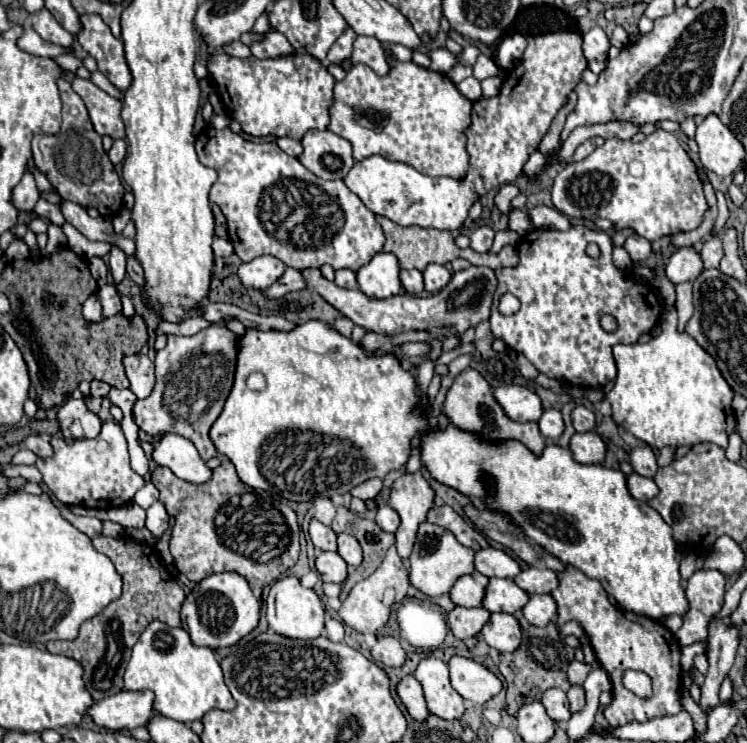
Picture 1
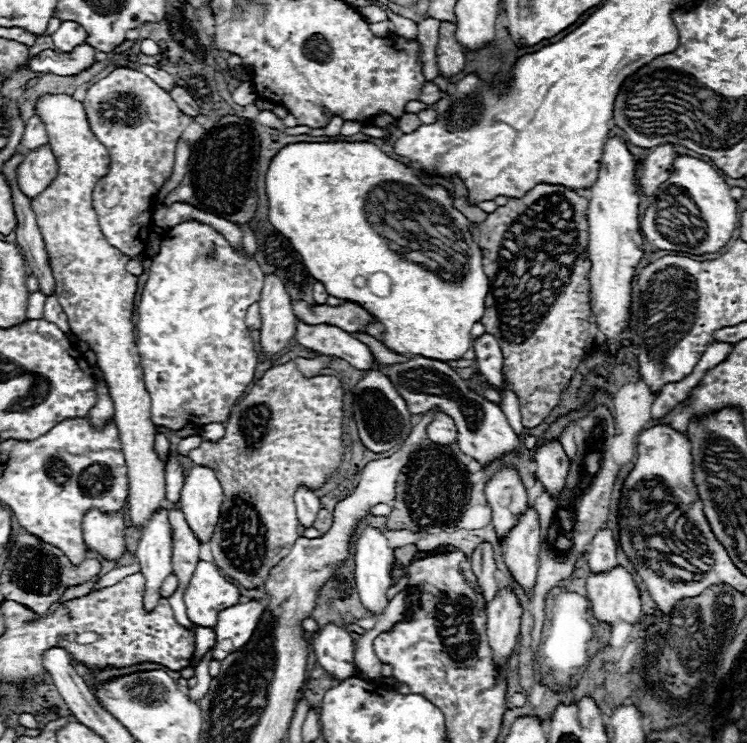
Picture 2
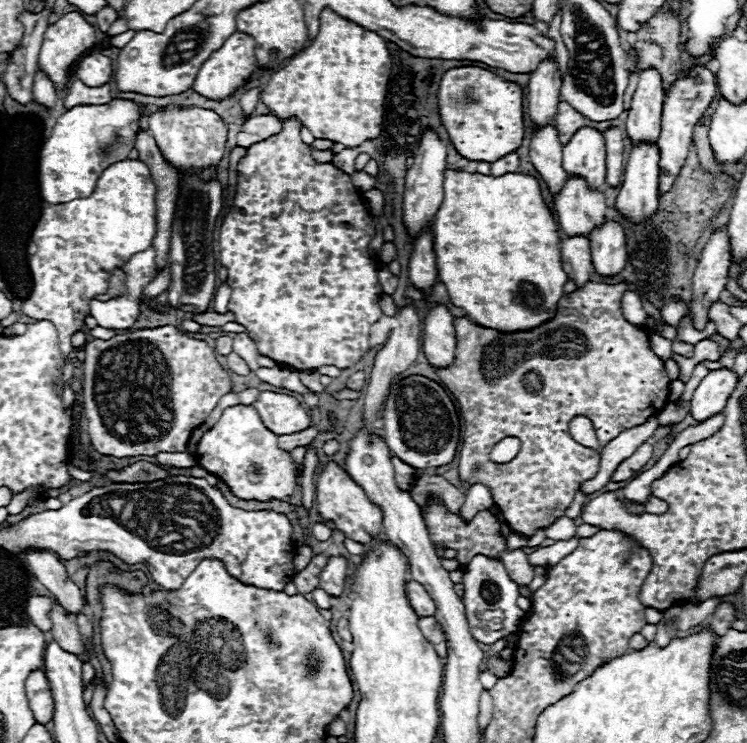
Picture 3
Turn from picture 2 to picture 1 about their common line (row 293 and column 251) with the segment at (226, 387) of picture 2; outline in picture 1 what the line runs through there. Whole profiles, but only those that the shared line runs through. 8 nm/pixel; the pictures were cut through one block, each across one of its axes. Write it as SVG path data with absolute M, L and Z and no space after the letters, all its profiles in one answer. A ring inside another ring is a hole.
M230 128L206 130L196 138L196 152L204 166L218 172L218 180L210 190L210 202L218 204L228 222L228 238L242 262L250 262L262 254L276 256L286 266L308 270L330 264L334 270L348 268L358 272L374 254L384 248L384 232L376 216L352 194L342 180L320 180L308 172L296 158L282 152L276 142L254 144L234 134Z

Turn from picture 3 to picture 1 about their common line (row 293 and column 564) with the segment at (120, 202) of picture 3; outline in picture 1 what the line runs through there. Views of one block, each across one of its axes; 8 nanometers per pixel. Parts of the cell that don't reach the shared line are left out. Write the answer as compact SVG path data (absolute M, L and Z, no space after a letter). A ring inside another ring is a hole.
M552 32L544 36L530 38L522 62L508 74L502 82L500 92L492 98L478 98L472 104L472 122L466 128L466 150L470 156L470 168L464 178L430 178L408 164L398 164L386 160L382 156L370 156L352 166L346 174L344 184L364 202L368 210L376 216L384 216L400 226L420 226L420 228L436 228L436 230L460 230L462 222L468 216L470 206L484 196L488 190L498 188L502 184L514 182L522 174L522 166L526 164L528 156L538 150L538 144L546 136L554 116L558 110L568 102L568 94L582 82L582 72L588 68L588 60L582 52L582 36L576 32Z

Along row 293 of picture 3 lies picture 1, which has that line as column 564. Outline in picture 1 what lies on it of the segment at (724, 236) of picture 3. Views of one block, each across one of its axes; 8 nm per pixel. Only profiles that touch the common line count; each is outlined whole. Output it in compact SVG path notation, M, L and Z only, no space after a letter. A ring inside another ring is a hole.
M550 688L544 692L542 696L542 704L548 712L548 716L554 720L554 722L566 722L572 712L568 710L568 698L566 698L566 692L560 690L560 688Z

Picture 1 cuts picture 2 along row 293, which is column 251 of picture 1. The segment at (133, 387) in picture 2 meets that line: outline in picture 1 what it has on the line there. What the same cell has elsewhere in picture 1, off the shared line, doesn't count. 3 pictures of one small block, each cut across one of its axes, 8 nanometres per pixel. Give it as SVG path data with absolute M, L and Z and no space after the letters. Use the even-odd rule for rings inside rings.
M294 50L292 54L266 60L254 56L242 60L216 52L206 68L226 112L238 120L242 130L250 136L288 136L302 140L308 130L328 128L336 80L328 68L308 52ZM220 90L226 90L226 94Z

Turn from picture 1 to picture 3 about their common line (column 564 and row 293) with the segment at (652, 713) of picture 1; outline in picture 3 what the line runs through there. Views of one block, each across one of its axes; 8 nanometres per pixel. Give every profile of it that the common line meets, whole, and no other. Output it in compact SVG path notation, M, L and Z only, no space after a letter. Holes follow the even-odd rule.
M586 282L576 292L560 298L554 320L530 332L504 334L494 328L474 326L468 318L454 320L456 356L448 368L438 368L436 374L452 392L456 404L460 404L458 408L464 420L464 434L458 446L458 474L460 480L468 480L470 484L474 480L490 484L508 526L518 534L530 538L536 528L546 528L564 516L580 484L598 472L600 452L574 442L568 434L568 422L574 416L592 420L598 442L604 448L620 432L660 414L668 402L670 378L664 362L652 352L644 326L630 324L620 310L624 290L626 284ZM506 436L520 438L522 448L512 462L496 464L490 460L490 450Z

